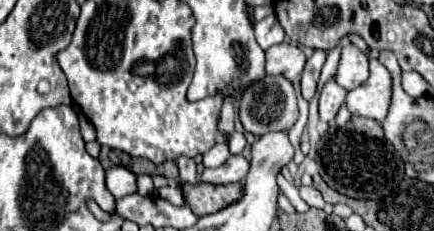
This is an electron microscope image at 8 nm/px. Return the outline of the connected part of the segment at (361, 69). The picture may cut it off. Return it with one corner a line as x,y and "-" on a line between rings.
347,44
341,50
341,60
339,60
339,70
335,74
337,84
341,84
345,90
353,90
361,86
369,76
369,66
367,66
367,54
359,50
355,44

